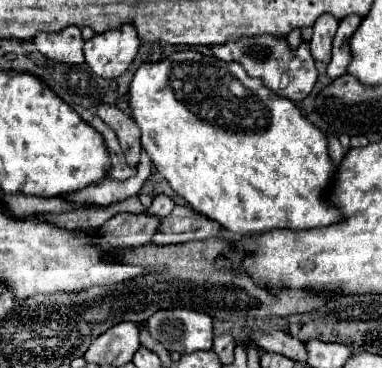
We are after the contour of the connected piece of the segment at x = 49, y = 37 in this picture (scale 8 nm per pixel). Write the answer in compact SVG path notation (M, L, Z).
M67 26L61 32L39 32L33 38L37 50L47 58L65 64L83 62L83 38L77 26Z

